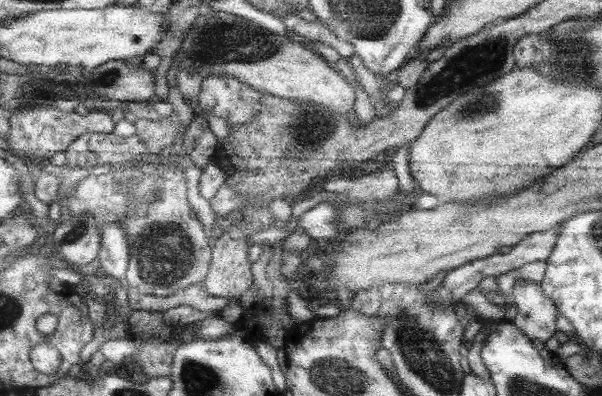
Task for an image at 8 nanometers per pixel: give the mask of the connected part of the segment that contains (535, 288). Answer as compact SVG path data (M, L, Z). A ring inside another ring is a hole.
M519 278L514 283L514 304L517 316L513 323L526 335L546 343L557 332L556 302L549 298L541 283Z

